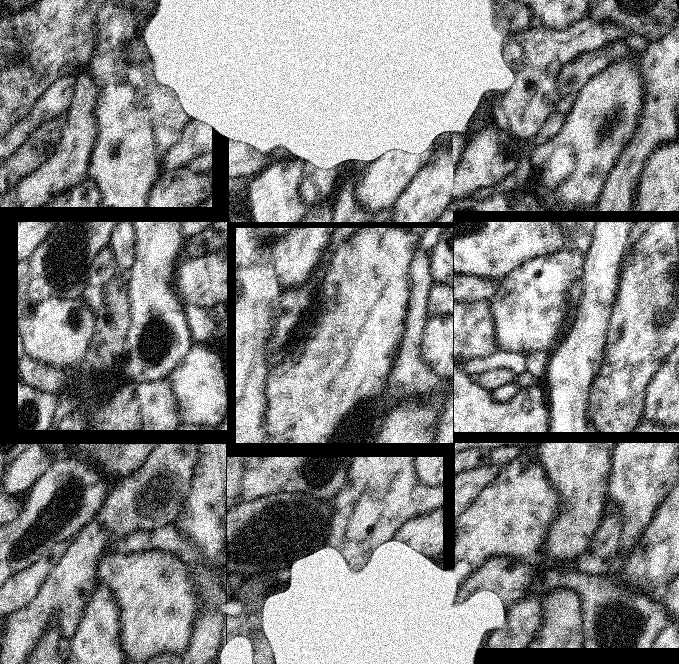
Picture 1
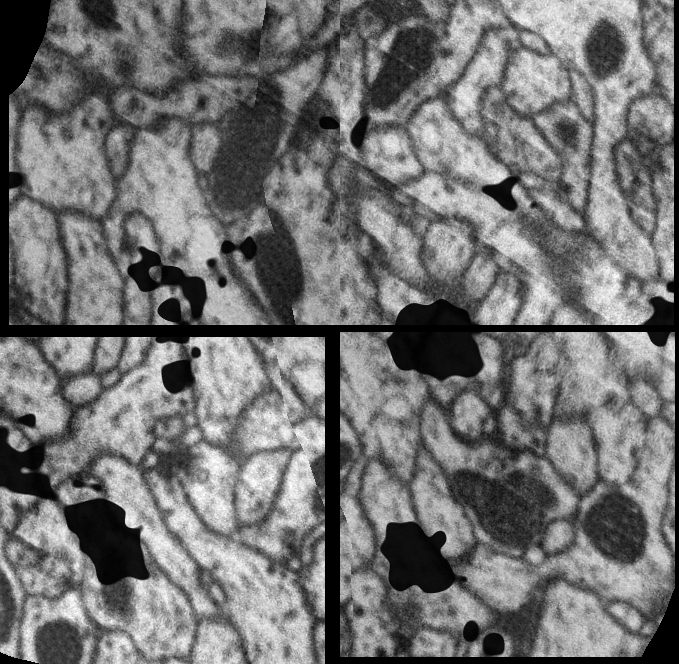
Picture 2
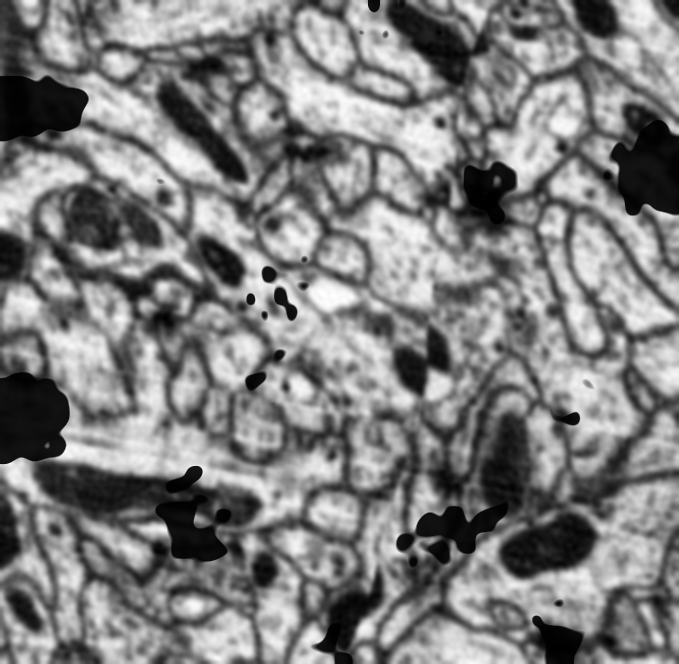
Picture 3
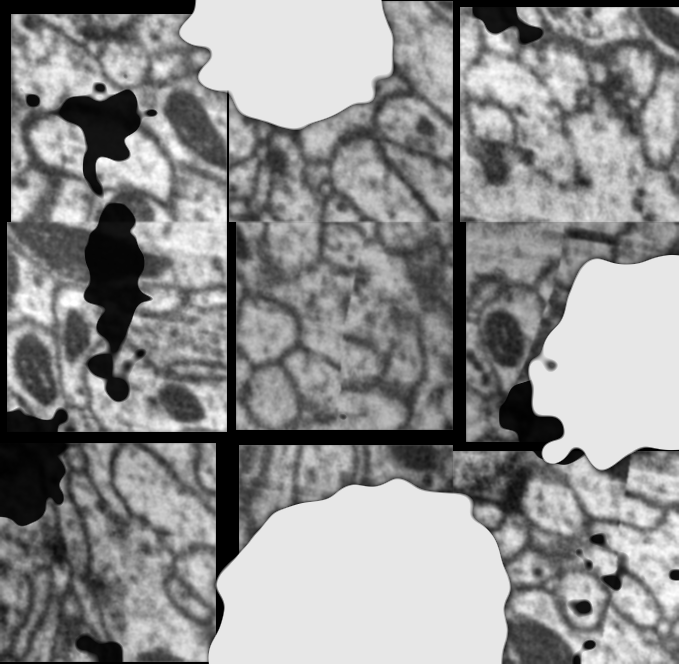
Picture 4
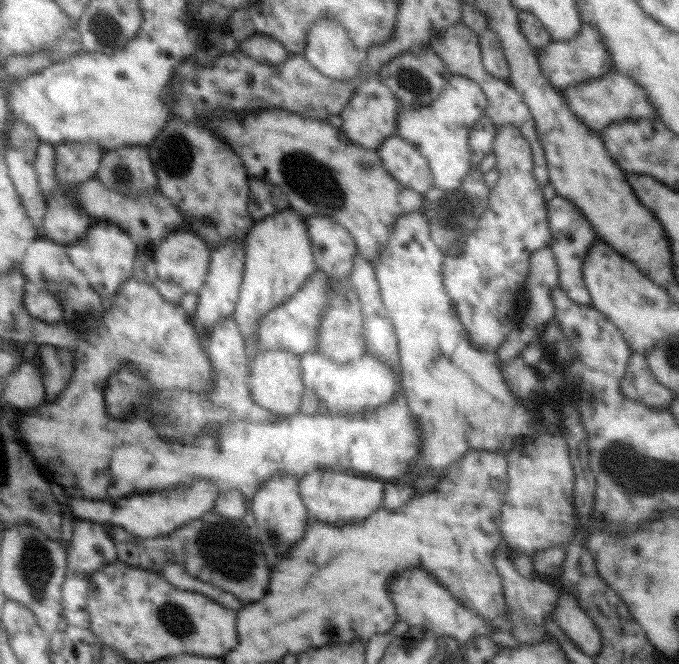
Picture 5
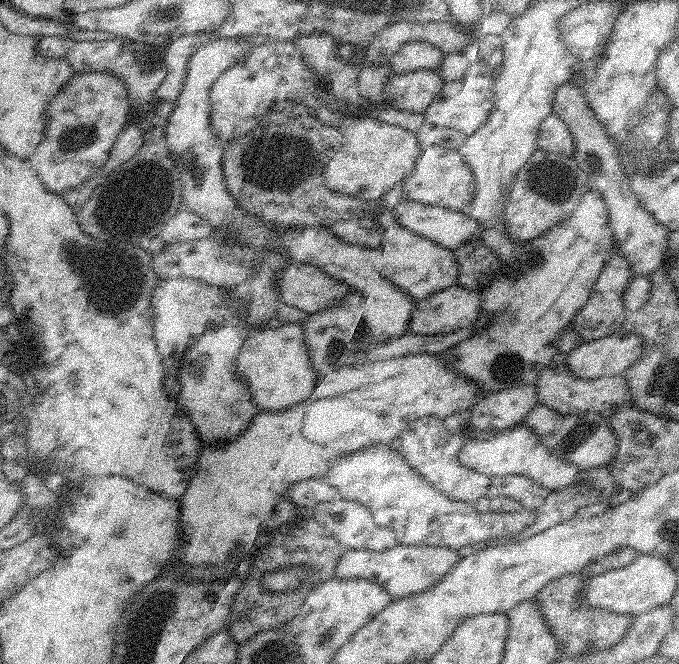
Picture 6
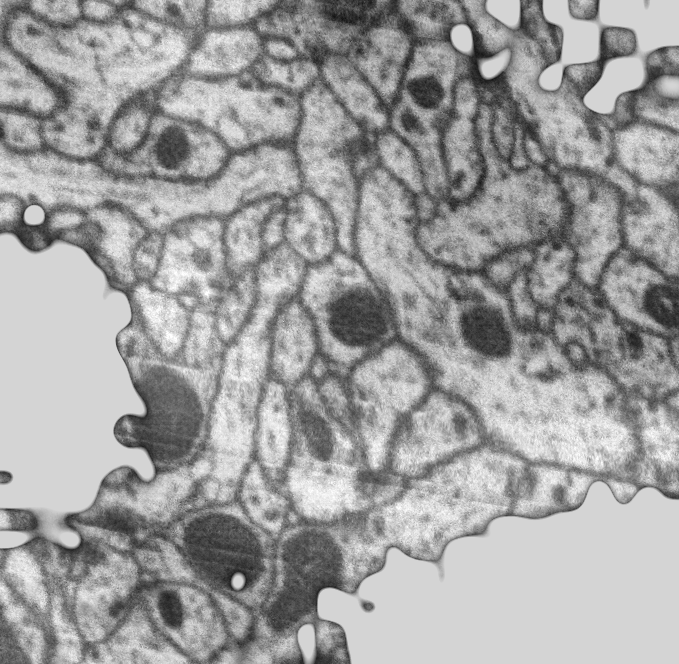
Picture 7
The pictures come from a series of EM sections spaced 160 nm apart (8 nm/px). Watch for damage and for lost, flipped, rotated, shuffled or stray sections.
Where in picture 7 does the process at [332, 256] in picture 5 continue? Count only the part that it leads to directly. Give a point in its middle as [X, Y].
[310, 228]

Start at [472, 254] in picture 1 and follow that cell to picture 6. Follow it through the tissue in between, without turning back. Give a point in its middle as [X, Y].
[418, 268]

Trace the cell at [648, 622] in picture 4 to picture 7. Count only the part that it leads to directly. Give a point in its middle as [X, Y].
[396, 155]

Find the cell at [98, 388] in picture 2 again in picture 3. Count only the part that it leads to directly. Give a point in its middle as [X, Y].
[575, 183]

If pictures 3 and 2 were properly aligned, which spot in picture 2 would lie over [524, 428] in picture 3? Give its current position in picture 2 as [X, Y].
[224, 167]

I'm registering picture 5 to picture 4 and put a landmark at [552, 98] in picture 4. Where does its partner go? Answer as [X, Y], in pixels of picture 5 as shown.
[97, 298]

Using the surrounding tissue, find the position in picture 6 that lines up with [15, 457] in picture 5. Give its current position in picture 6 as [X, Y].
[260, 6]

